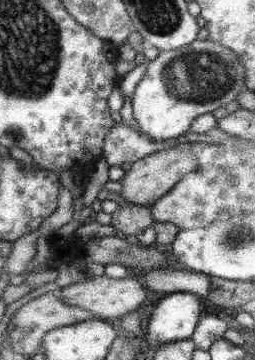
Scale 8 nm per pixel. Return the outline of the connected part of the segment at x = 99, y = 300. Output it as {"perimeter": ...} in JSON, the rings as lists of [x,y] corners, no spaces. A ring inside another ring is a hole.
{"perimeter":[[[100,275],[90,280],[81,279],[72,285],[57,288],[57,291],[61,303],[91,312],[97,319],[113,322],[138,309],[139,304],[146,298],[147,289],[136,276],[125,279],[108,279]]]}

